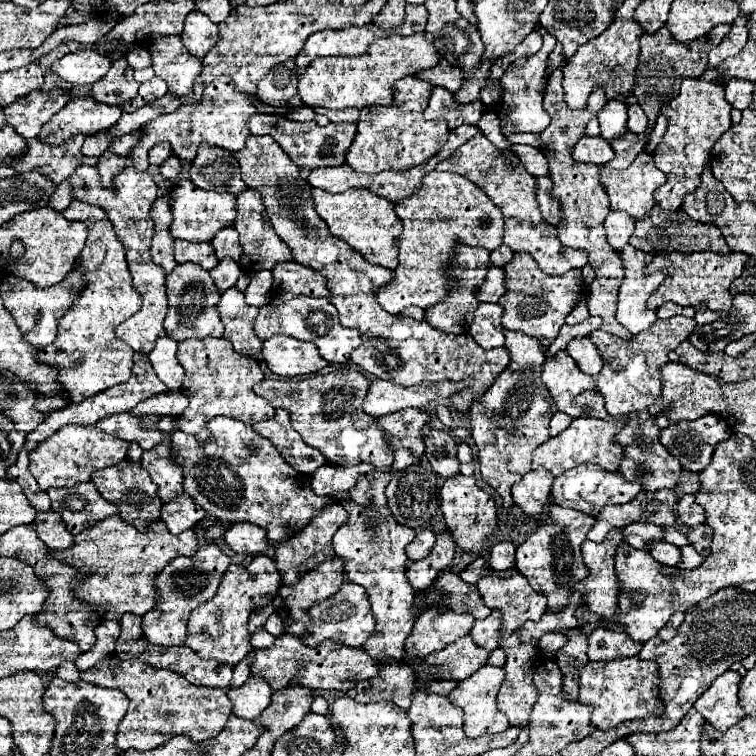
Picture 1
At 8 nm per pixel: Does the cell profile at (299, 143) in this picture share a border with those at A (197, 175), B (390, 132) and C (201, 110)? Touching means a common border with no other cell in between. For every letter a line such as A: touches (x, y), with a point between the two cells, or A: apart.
A: apart
B: touches (350, 144)
C: touches (247, 119)

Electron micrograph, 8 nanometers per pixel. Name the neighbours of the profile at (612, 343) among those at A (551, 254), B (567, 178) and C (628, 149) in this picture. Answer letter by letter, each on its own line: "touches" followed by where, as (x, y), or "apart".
A: apart
B: touches (615, 335)
C: apart

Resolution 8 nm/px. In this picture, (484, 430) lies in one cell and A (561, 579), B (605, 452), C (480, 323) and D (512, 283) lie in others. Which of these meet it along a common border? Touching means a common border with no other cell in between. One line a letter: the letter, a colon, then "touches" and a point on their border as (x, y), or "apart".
A: touches (515, 483)
B: touches (535, 449)
C: touches (504, 337)
D: touches (523, 332)

